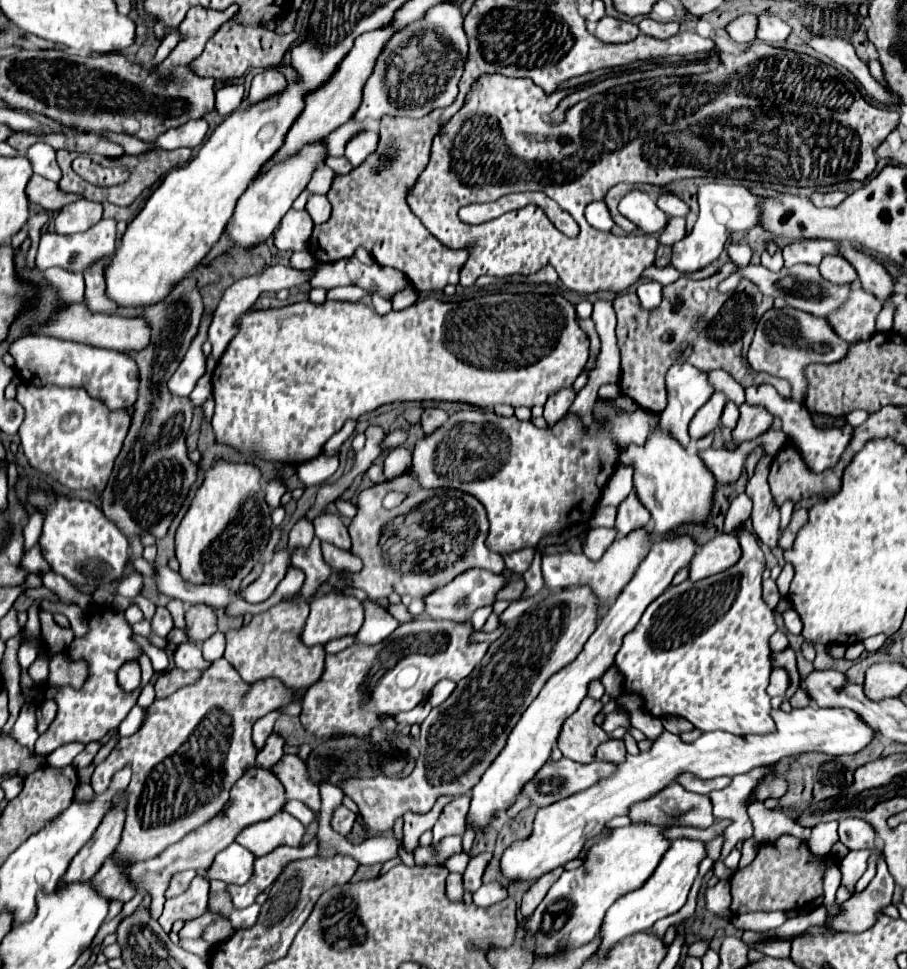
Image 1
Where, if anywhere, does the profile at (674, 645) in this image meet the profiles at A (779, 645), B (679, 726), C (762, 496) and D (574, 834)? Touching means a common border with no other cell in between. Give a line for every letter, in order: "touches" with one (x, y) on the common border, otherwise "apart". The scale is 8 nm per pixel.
A: touches (769, 640)
B: touches (681, 717)
C: touches (757, 538)
D: touches (747, 733)

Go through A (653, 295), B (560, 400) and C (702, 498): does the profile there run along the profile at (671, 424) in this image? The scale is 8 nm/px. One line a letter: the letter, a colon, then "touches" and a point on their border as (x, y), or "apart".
A: apart
B: apart
C: touches (672, 435)

